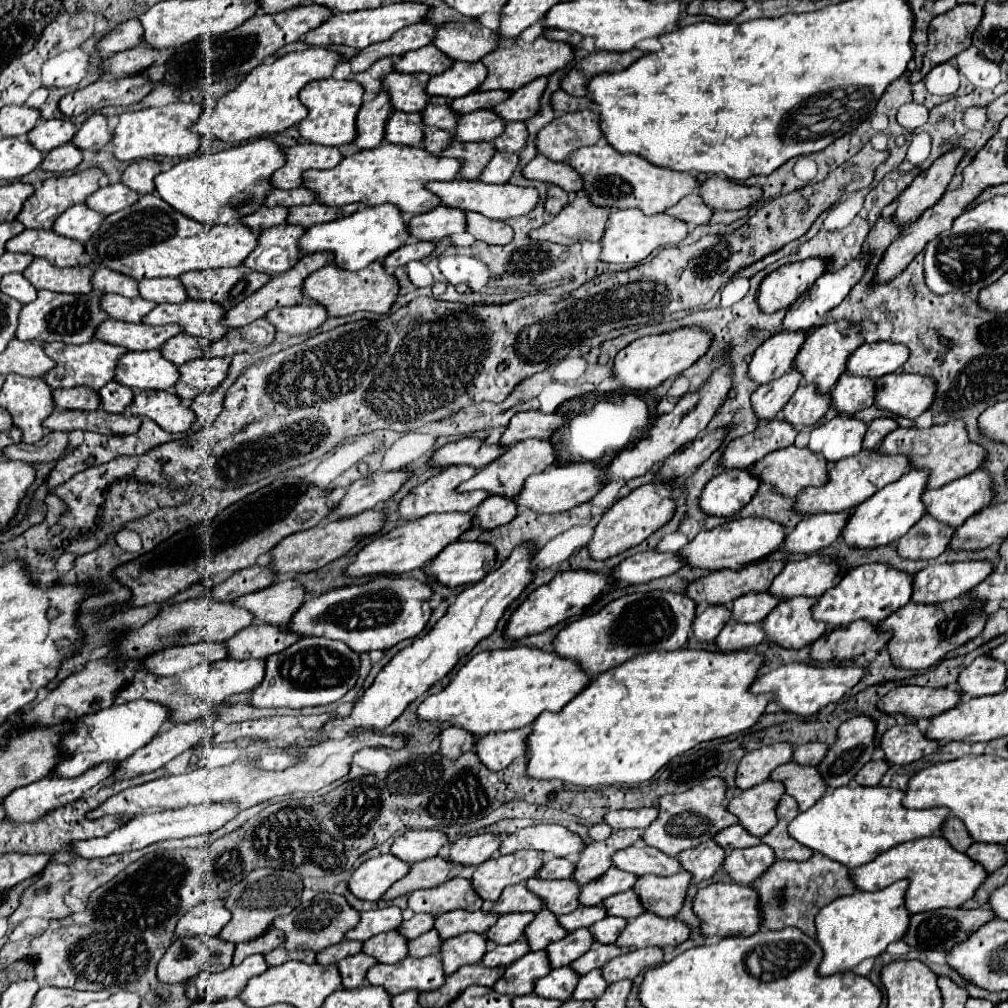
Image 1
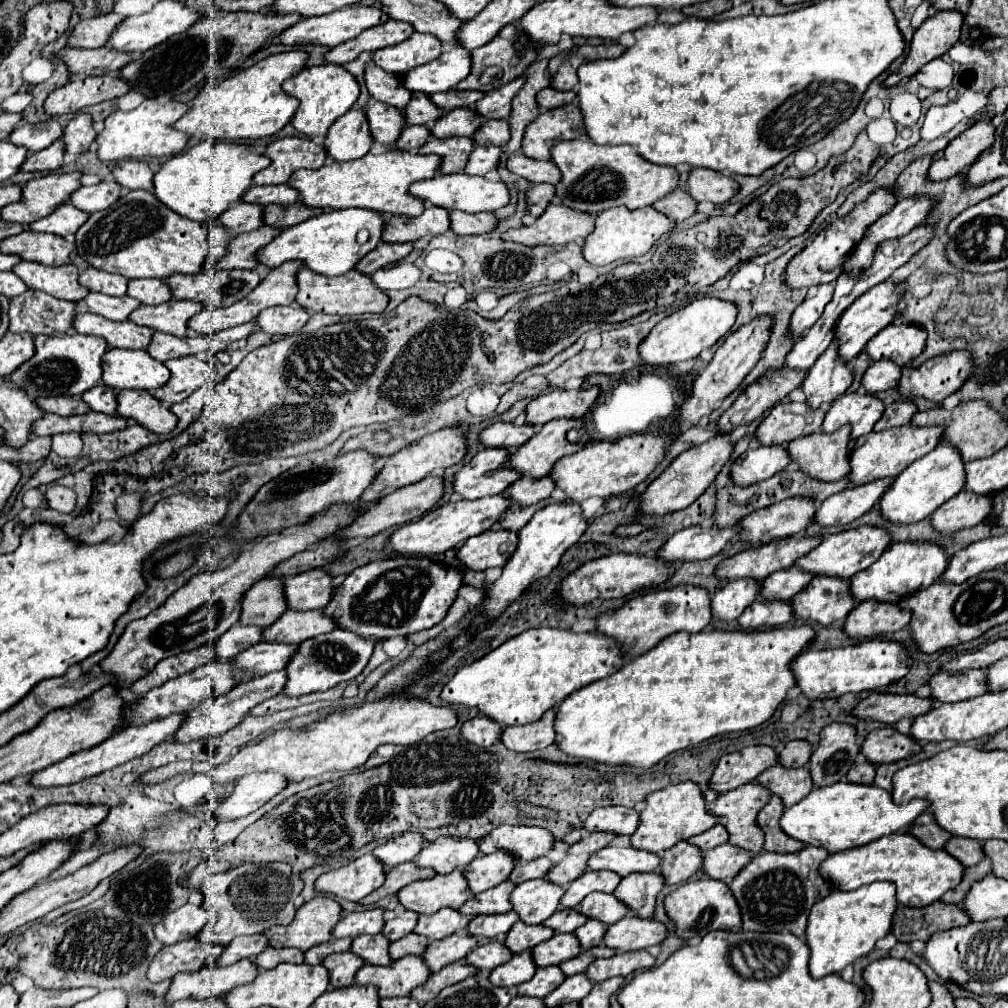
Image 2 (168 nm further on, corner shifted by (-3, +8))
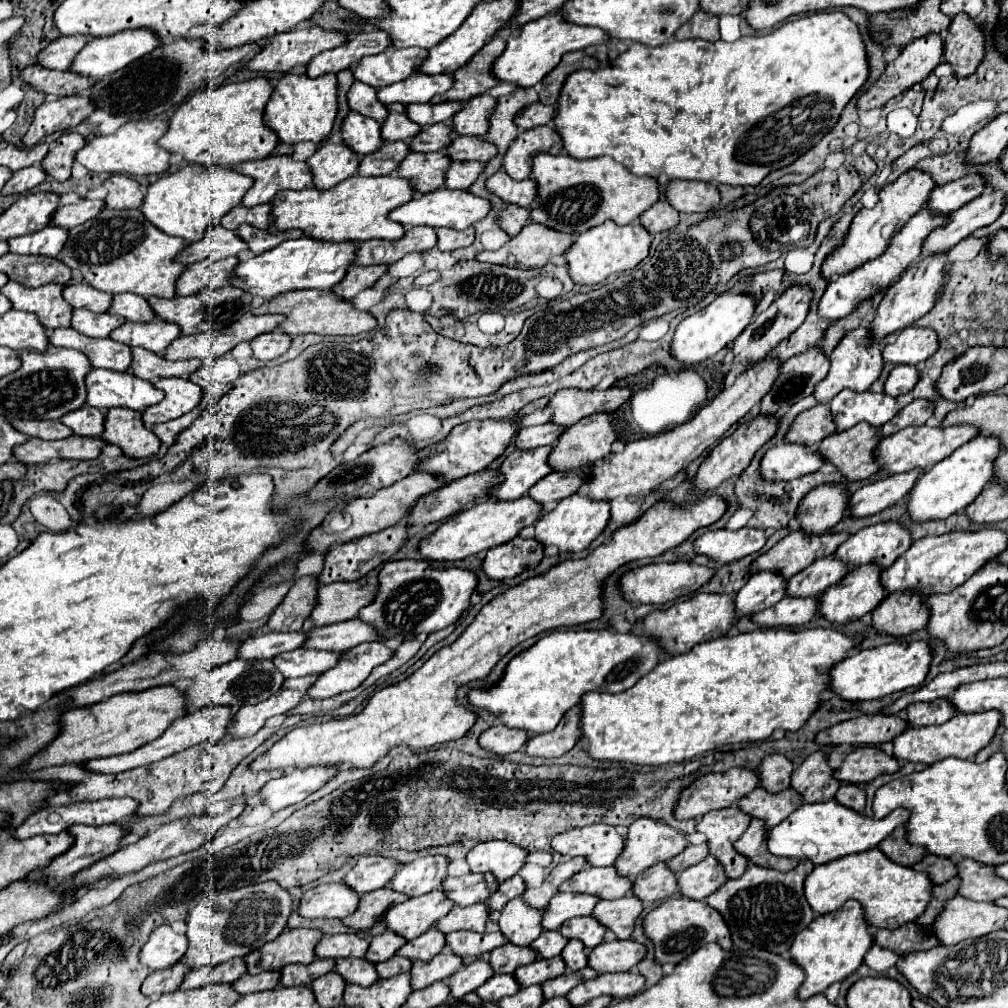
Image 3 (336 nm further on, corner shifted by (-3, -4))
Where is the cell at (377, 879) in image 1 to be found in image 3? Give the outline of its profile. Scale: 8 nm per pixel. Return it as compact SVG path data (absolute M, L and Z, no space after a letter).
M322 884L302 894L298 904L298 914L302 918L344 918L350 916L358 904L360 896L348 892L344 884Z

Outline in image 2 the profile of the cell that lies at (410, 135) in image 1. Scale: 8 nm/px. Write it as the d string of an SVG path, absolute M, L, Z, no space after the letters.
M370 100L366 106L366 112L368 112L370 132L372 132L374 140L388 148L394 146L406 126L404 112L398 108L392 108L384 102L378 102L378 100L376 102Z

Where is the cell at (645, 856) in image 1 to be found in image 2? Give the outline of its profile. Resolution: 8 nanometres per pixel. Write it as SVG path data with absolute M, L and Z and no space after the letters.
M606 846L594 852L588 860L588 870L612 870L620 876L630 872L652 872L658 870L660 856L648 850L638 850L634 846Z

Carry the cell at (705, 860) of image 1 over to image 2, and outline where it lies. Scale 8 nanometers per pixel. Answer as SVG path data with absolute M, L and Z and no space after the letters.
M678 842L676 846L662 852L660 872L666 878L666 884L680 884L686 882L700 870L704 860L704 852L690 842Z

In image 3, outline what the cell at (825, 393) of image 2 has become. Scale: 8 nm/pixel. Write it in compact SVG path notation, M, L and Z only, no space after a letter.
M854 328L852 332L846 332L846 336L840 340L840 344L834 348L834 352L830 354L832 366L828 376L816 386L814 390L814 398L818 402L830 402L838 392L842 392L844 388L852 388L854 392L864 392L872 386L874 380L878 380L882 366L884 366L884 358L882 358L882 346L878 346L868 328Z

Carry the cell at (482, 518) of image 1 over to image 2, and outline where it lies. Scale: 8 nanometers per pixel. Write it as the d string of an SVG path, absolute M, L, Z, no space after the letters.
M522 476L520 480L516 480L516 484L508 488L508 492L504 492L504 496L518 506L530 506L530 504L538 504L544 498L550 498L552 490L554 490L554 484L550 476L544 476L540 480Z

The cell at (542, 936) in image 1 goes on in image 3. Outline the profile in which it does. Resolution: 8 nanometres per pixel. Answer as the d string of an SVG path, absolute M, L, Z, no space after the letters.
M504 944L504 946L490 952L488 964L492 966L492 970L496 974L512 974L514 968L524 966L524 964L534 962L534 960L536 960L536 952L532 952L532 948Z

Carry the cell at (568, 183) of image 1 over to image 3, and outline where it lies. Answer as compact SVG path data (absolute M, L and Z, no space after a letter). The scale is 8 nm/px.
M502 170L486 180L486 188L488 192L500 196L506 204L516 204L522 208L526 208L532 202L532 196L536 196L536 184L532 184L532 180L516 182Z

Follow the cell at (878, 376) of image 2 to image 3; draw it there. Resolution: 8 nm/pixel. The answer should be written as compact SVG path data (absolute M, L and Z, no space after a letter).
M904 364L904 366L896 366L888 380L886 380L886 386L884 386L884 392L890 394L890 396L900 396L900 394L906 394L910 392L916 382L920 380L920 374L918 374L918 368L912 366L912 364Z

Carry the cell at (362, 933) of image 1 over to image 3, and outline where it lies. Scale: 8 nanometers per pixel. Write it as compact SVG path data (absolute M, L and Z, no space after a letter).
M348 932L348 934L334 934L334 936L324 936L316 944L316 958L362 958L364 952L368 950L368 938Z

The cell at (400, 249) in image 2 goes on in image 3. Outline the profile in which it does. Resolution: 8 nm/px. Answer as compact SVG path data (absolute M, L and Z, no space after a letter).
M350 266L344 280L338 282L332 292L342 298L342 300L352 300L358 292L370 288L384 272L388 266Z

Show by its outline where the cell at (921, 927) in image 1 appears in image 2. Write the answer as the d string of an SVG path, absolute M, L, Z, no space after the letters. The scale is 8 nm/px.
M942 900L924 908L900 906L896 914L898 918L894 918L892 934L900 942L912 942L912 940L928 942L936 932L944 932L956 926L966 926L972 922L964 908L956 904L946 904Z

